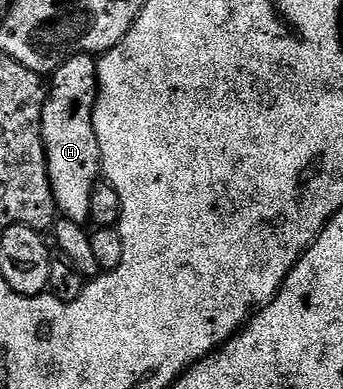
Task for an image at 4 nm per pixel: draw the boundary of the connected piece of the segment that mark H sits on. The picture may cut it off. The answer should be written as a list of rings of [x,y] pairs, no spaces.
[[[72,54],[58,70],[53,71],[47,82],[41,117],[41,135],[57,213],[82,224],[89,222],[91,192],[102,177],[99,140],[93,123],[93,109],[97,103],[97,64],[98,59],[92,54]]]

